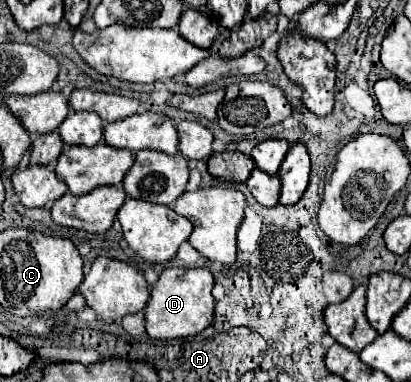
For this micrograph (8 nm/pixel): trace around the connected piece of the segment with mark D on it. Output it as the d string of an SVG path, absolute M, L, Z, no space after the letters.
M169 267L159 275L159 281L151 289L151 299L145 307L145 331L151 339L175 339L201 333L213 321L215 299L211 295L213 275L203 269Z

